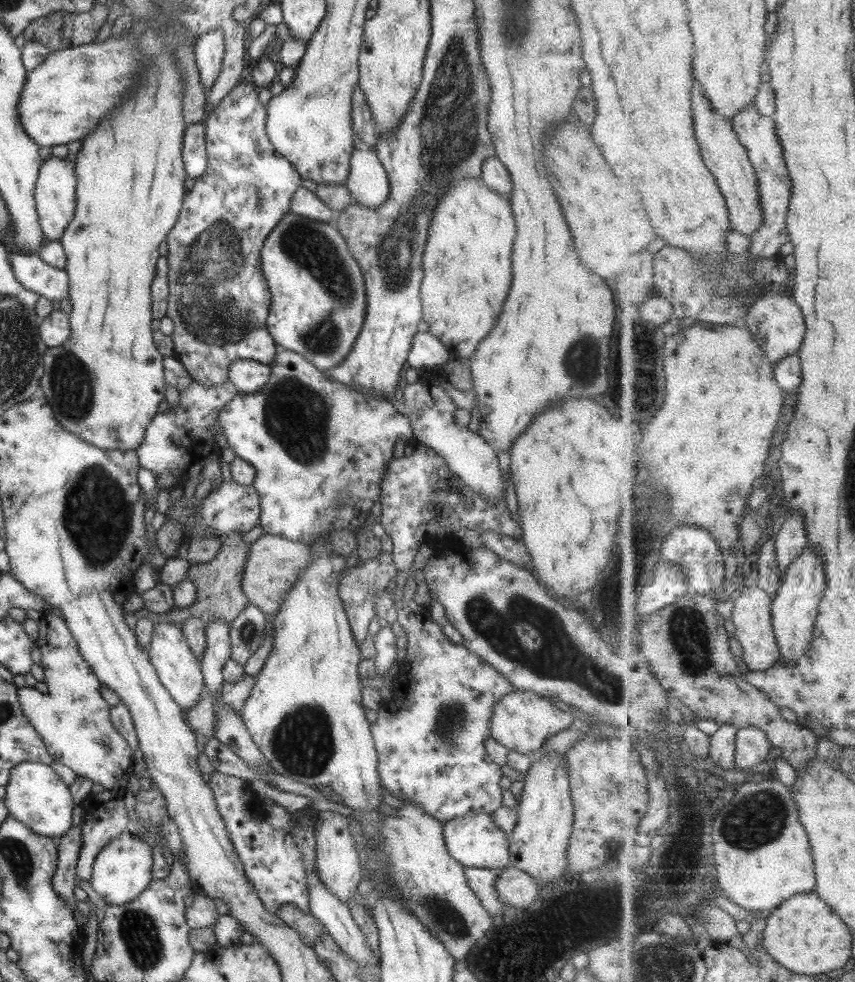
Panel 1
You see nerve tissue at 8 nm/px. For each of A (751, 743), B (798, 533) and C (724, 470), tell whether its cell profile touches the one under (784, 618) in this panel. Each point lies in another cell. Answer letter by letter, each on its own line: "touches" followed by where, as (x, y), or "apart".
A: apart
B: touches (796, 558)
C: apart

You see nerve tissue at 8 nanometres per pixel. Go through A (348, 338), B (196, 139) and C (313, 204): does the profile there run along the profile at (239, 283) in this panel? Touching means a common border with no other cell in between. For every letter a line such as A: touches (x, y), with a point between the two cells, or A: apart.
A: touches (267, 283)
B: touches (205, 152)
C: touches (291, 197)

